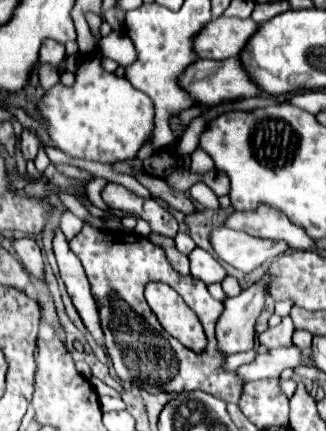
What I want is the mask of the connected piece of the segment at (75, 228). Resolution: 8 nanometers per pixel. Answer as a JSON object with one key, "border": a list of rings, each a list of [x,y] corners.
{"border":[[[64,210],[60,216],[60,228],[62,228],[66,240],[70,240],[82,230],[82,220],[78,216],[74,216],[70,210]]]}

